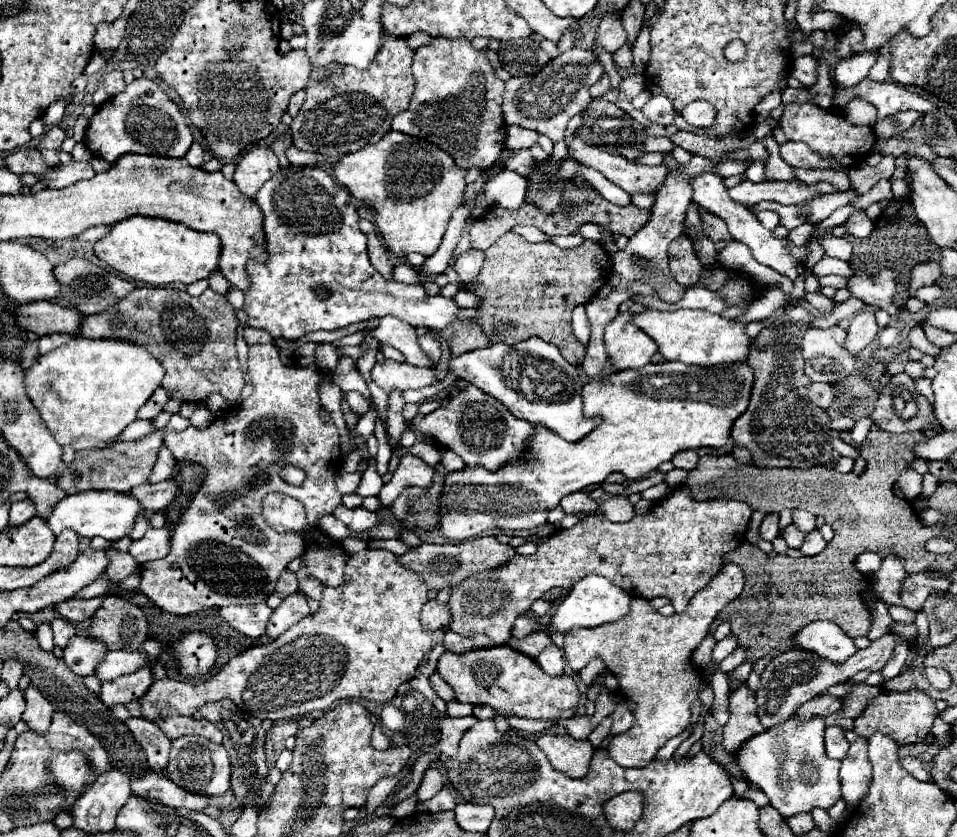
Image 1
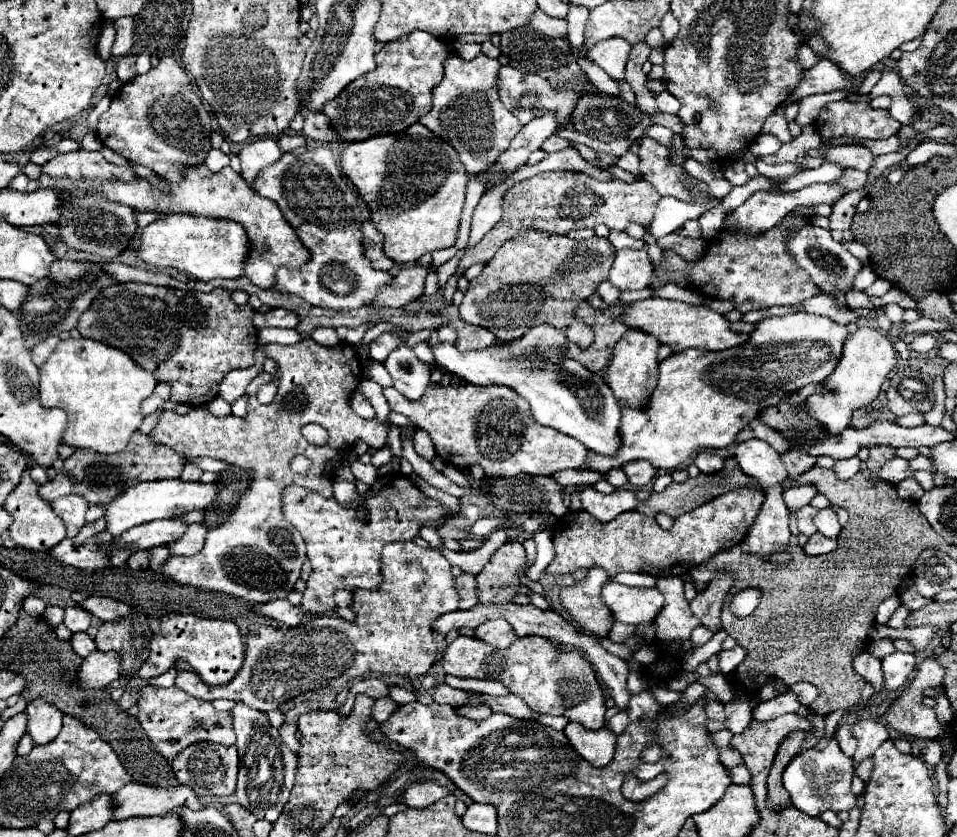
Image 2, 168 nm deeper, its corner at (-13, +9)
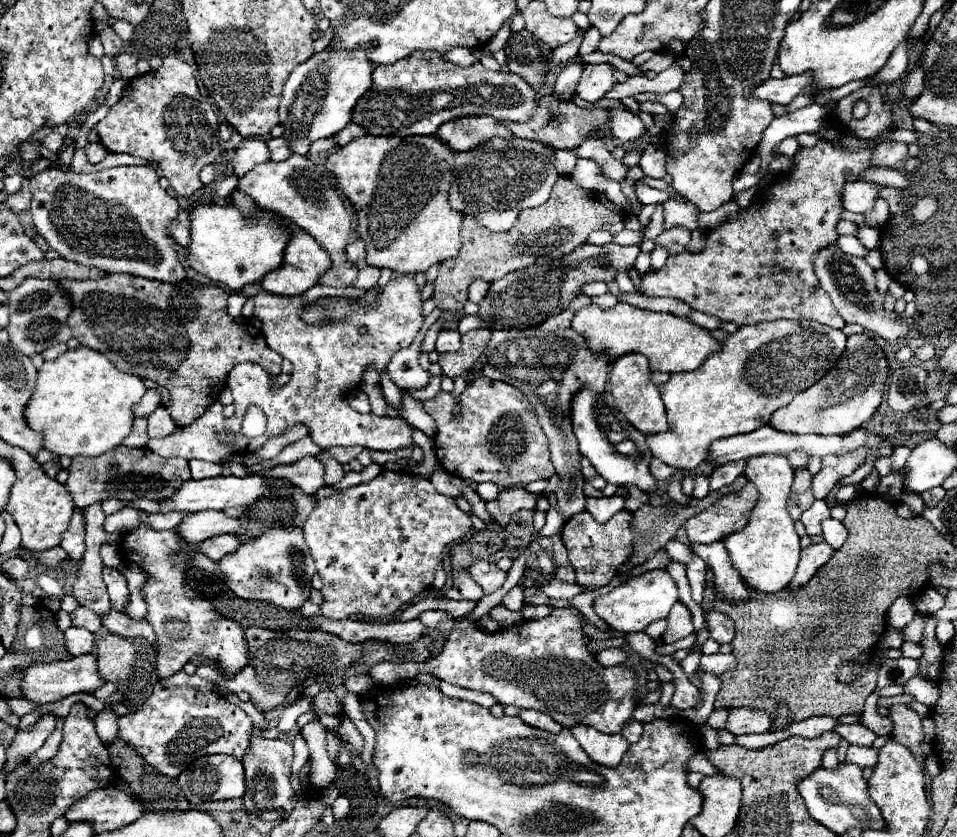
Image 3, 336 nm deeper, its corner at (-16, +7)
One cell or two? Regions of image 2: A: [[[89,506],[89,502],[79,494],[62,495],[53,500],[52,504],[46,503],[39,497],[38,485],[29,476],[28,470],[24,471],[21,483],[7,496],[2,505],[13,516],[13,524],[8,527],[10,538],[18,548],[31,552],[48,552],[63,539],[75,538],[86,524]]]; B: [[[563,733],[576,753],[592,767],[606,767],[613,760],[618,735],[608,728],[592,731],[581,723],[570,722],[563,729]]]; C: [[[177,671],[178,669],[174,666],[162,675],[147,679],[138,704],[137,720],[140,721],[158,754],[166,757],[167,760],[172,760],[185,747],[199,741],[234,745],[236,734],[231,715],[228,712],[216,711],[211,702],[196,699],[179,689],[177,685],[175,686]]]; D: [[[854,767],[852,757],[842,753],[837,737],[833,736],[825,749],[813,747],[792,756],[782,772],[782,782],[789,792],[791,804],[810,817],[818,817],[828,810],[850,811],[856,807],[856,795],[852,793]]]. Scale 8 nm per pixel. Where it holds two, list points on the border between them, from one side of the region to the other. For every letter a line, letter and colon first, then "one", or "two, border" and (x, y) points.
A: two, border (52, 504), (52, 510), (64, 522), (66, 537)
B: one
C: two, border (174, 684), (167, 687), (147, 686), (145, 688)
D: one

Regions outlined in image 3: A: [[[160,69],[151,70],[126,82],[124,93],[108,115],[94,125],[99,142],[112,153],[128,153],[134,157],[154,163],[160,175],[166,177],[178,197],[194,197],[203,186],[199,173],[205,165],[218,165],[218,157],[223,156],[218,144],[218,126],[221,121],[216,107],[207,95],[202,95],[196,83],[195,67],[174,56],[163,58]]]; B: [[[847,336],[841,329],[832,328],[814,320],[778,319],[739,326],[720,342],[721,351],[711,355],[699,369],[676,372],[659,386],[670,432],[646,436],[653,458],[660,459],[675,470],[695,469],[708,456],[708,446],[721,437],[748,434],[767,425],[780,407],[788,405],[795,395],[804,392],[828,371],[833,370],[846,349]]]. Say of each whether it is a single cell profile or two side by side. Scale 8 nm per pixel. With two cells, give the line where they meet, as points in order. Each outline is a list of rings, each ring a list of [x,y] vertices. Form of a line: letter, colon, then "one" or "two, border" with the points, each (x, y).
A: one
B: one

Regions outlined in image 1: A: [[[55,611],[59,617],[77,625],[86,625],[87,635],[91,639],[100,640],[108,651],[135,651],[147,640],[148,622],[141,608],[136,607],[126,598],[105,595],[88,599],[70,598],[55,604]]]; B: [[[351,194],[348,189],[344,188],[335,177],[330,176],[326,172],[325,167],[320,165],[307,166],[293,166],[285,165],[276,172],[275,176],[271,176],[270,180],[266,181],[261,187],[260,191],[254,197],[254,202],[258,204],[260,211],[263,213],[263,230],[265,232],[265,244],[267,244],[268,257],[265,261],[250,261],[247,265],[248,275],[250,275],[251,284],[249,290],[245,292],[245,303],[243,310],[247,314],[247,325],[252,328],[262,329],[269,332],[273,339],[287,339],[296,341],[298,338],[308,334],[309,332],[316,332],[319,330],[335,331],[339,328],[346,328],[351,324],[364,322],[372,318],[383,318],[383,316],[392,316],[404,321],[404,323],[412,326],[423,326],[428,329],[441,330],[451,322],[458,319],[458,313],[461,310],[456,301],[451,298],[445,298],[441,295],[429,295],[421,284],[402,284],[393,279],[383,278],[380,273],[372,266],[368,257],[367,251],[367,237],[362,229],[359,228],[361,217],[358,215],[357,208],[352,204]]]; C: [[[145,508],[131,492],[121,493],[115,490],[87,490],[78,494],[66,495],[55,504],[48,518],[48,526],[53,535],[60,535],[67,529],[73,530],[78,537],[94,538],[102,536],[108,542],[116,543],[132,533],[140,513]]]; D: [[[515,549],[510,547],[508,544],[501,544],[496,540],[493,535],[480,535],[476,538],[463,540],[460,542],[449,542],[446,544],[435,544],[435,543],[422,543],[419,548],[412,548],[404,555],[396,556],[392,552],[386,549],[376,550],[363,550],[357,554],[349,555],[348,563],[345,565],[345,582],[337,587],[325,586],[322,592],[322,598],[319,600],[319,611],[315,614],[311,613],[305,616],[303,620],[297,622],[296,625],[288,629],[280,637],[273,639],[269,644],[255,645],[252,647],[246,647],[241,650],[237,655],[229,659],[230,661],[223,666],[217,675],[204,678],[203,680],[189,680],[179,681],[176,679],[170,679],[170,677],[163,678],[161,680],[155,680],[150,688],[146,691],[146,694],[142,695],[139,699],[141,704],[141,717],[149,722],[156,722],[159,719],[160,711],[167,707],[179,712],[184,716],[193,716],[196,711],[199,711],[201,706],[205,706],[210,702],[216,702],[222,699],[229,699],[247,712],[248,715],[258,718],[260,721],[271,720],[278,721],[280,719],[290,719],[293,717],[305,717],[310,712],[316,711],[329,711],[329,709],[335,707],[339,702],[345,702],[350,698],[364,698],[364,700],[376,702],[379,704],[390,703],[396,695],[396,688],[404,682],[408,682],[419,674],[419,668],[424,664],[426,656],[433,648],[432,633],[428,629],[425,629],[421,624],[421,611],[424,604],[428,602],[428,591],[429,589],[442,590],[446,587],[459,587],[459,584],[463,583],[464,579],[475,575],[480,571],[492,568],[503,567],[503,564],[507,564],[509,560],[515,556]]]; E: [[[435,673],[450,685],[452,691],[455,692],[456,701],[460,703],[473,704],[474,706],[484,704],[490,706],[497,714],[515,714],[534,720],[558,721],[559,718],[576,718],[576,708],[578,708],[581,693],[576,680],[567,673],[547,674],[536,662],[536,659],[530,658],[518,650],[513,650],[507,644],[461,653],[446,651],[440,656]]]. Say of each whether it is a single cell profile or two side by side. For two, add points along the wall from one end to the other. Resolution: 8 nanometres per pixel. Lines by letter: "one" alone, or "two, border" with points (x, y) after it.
A: two, border (104, 596), (102, 603), (87, 621), (87, 624)
B: one
C: one
D: two, border (399, 556), (398, 559), (406, 567), (413, 570), (428, 589)
E: one

